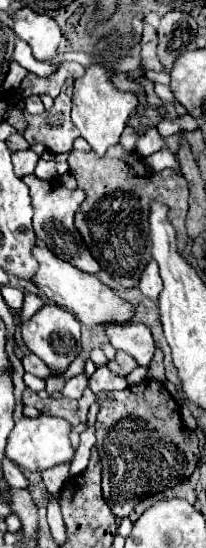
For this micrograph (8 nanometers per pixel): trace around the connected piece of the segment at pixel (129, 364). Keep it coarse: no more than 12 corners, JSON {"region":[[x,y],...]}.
{"region":[[117,350],[107,362],[113,372],[127,376],[137,366],[133,356]]}

